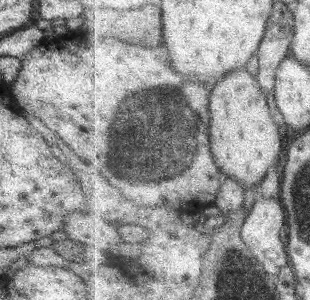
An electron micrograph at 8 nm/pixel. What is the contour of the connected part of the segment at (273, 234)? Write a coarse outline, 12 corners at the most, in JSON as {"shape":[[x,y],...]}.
{"shape":[[258,198],[243,239],[275,279],[291,264],[281,198]]}

